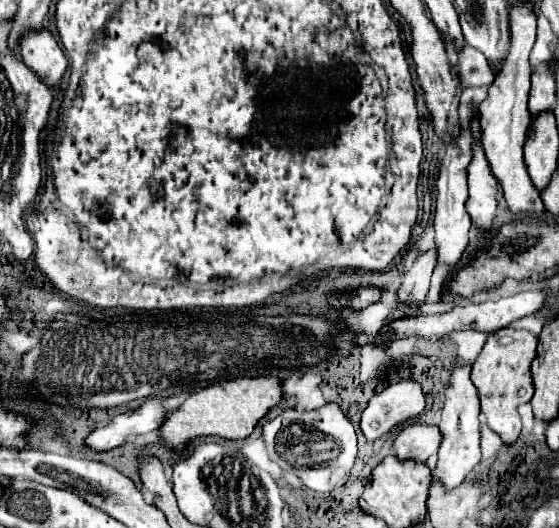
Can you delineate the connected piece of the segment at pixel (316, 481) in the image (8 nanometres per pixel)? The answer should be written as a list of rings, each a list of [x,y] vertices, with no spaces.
[[[325,403],[313,411],[285,409],[273,421],[265,423],[263,437],[269,457],[287,471],[293,471],[305,487],[329,493],[349,479],[349,471],[357,457],[357,433],[351,419],[337,403]]]

